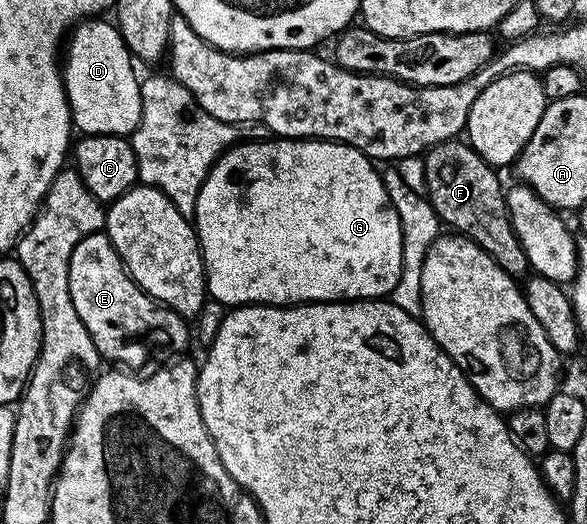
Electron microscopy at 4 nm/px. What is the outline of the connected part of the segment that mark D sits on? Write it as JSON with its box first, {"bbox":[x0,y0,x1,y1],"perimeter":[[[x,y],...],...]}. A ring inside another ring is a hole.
{"bbox":[63,21,140,137],"perimeter":[[[82,21],[73,31],[73,38],[63,66],[64,88],[73,113],[73,124],[80,133],[96,136],[130,137],[140,124],[140,77],[137,78],[133,57],[110,21]]]}

